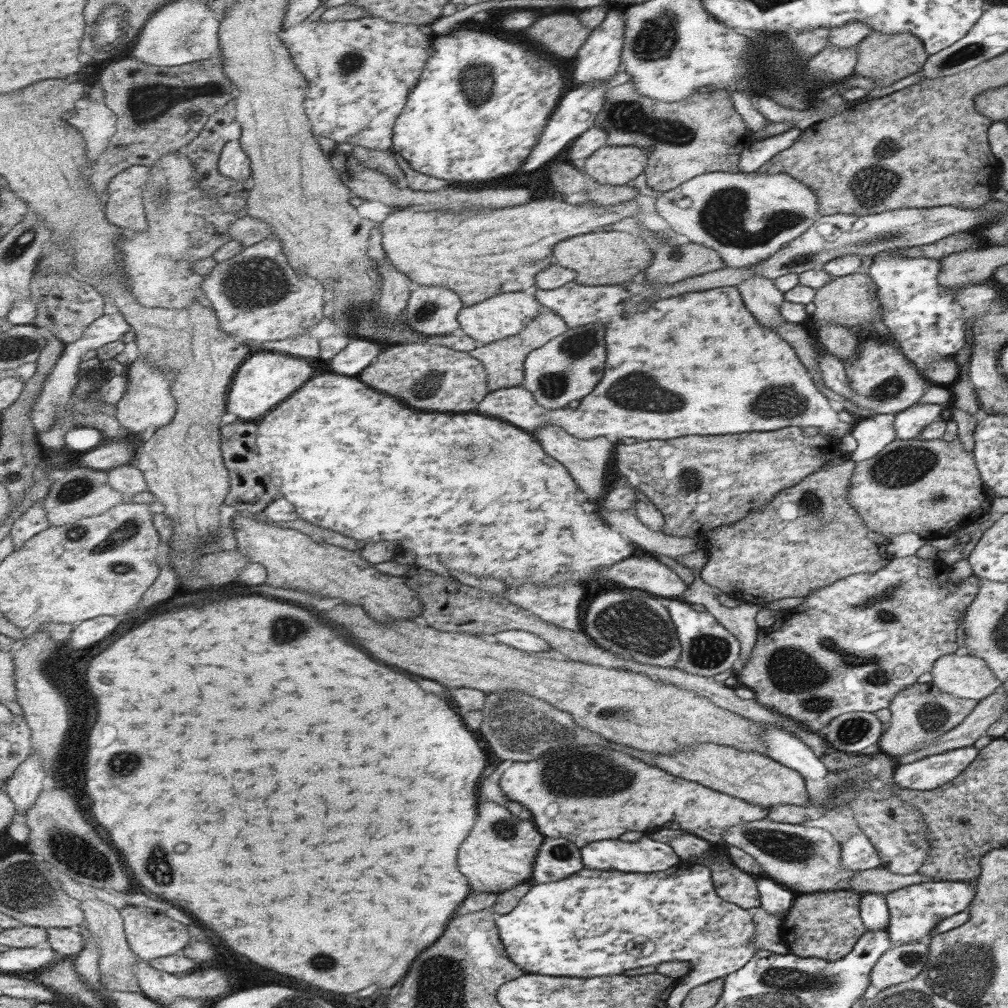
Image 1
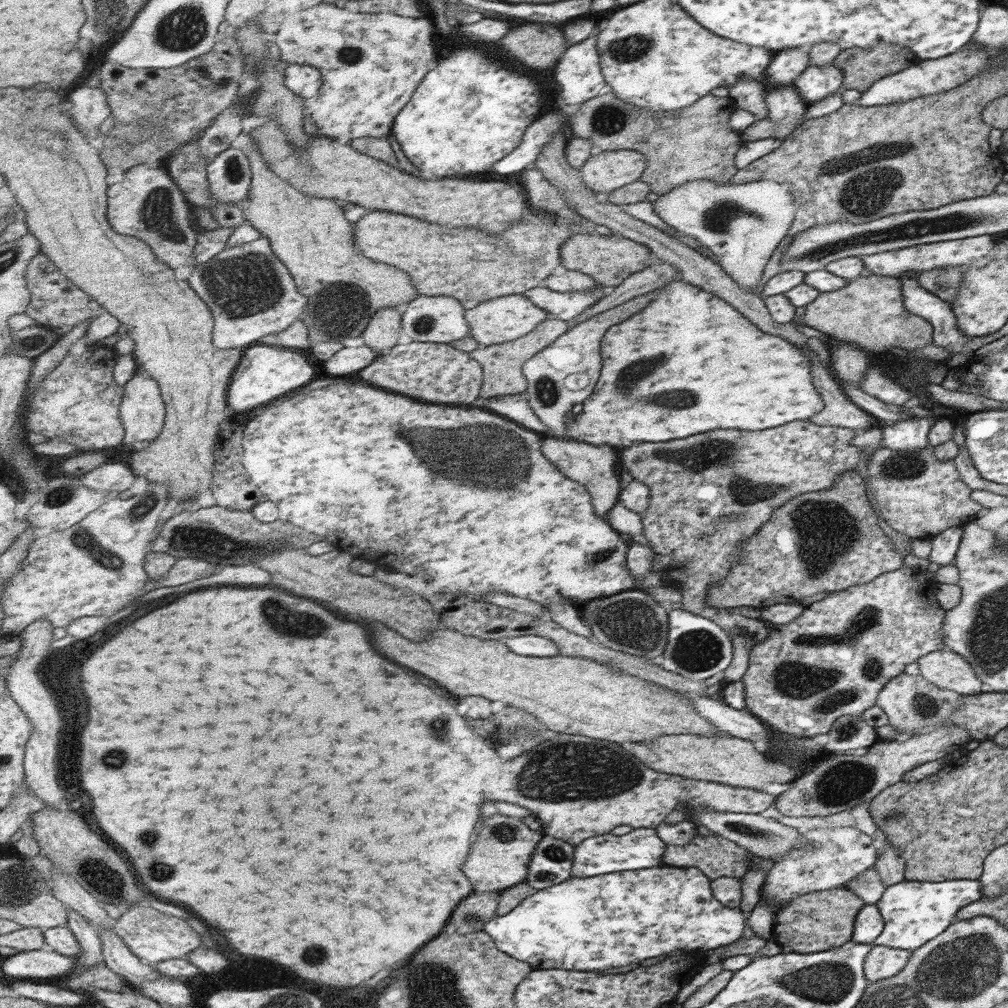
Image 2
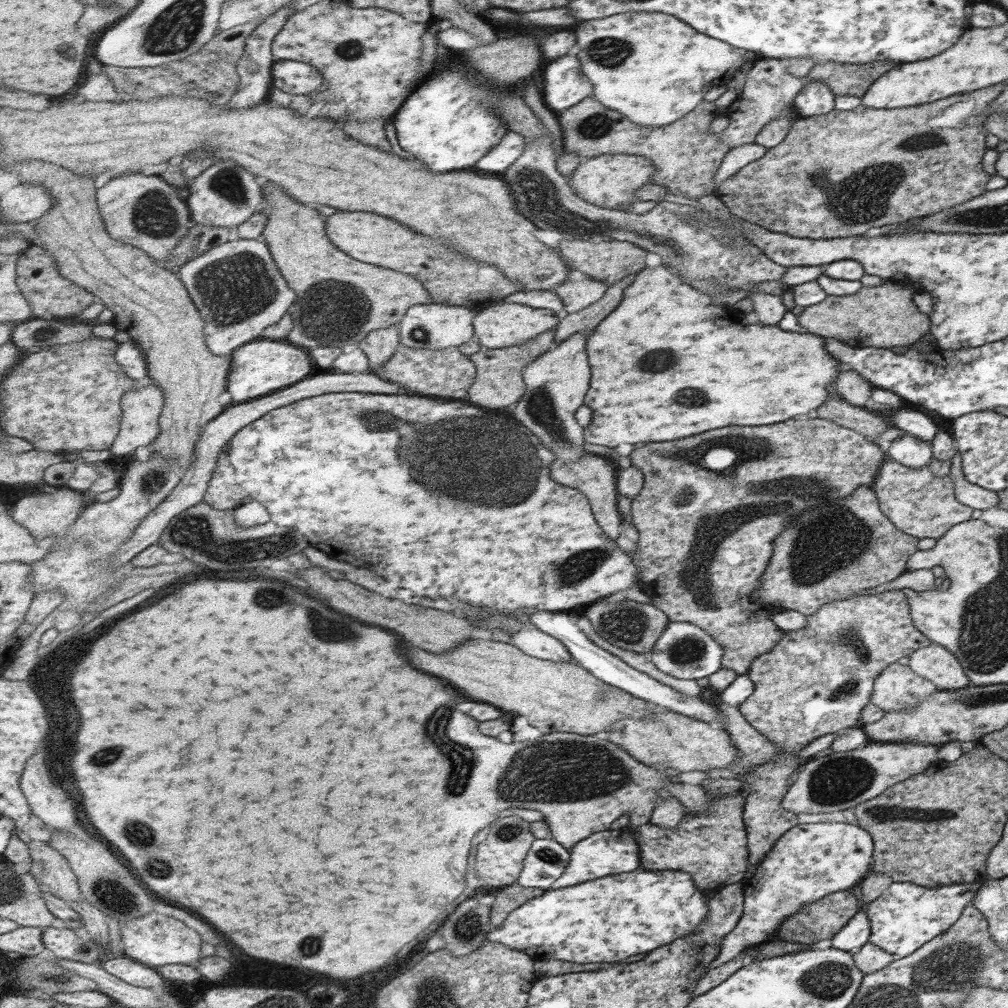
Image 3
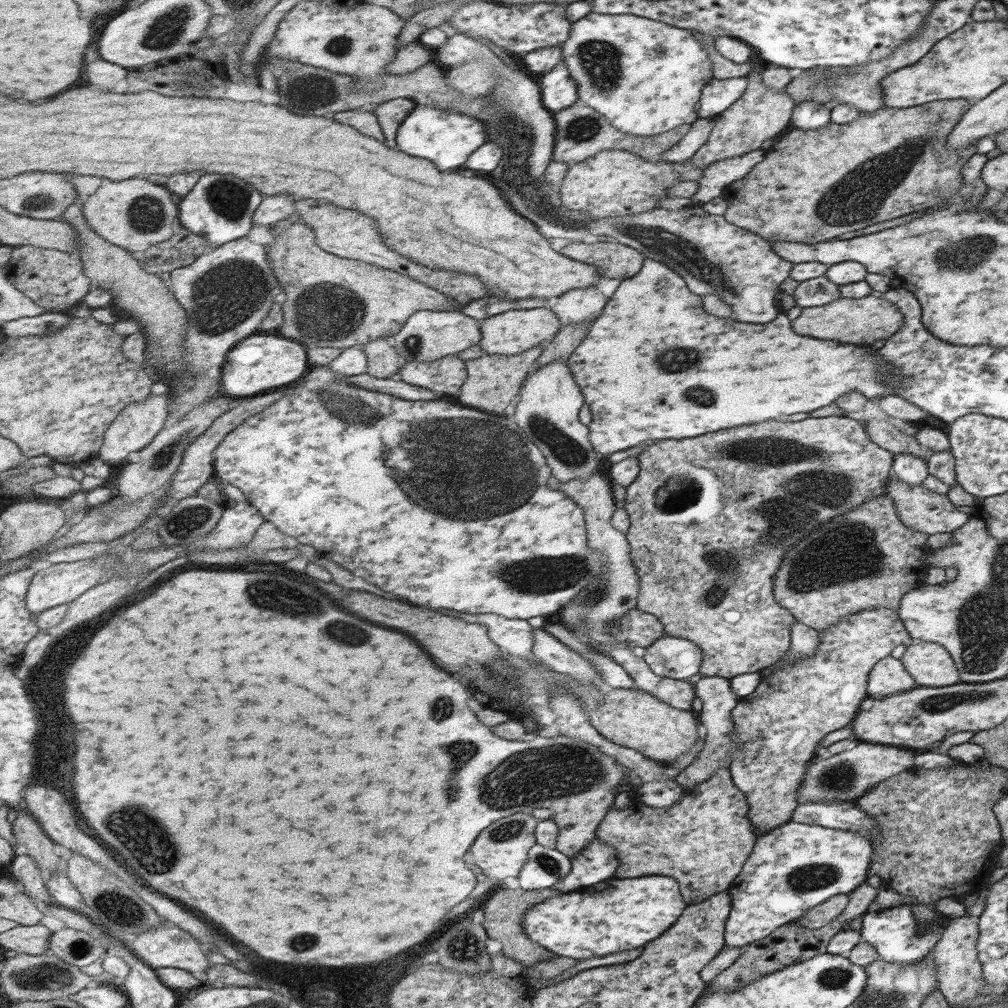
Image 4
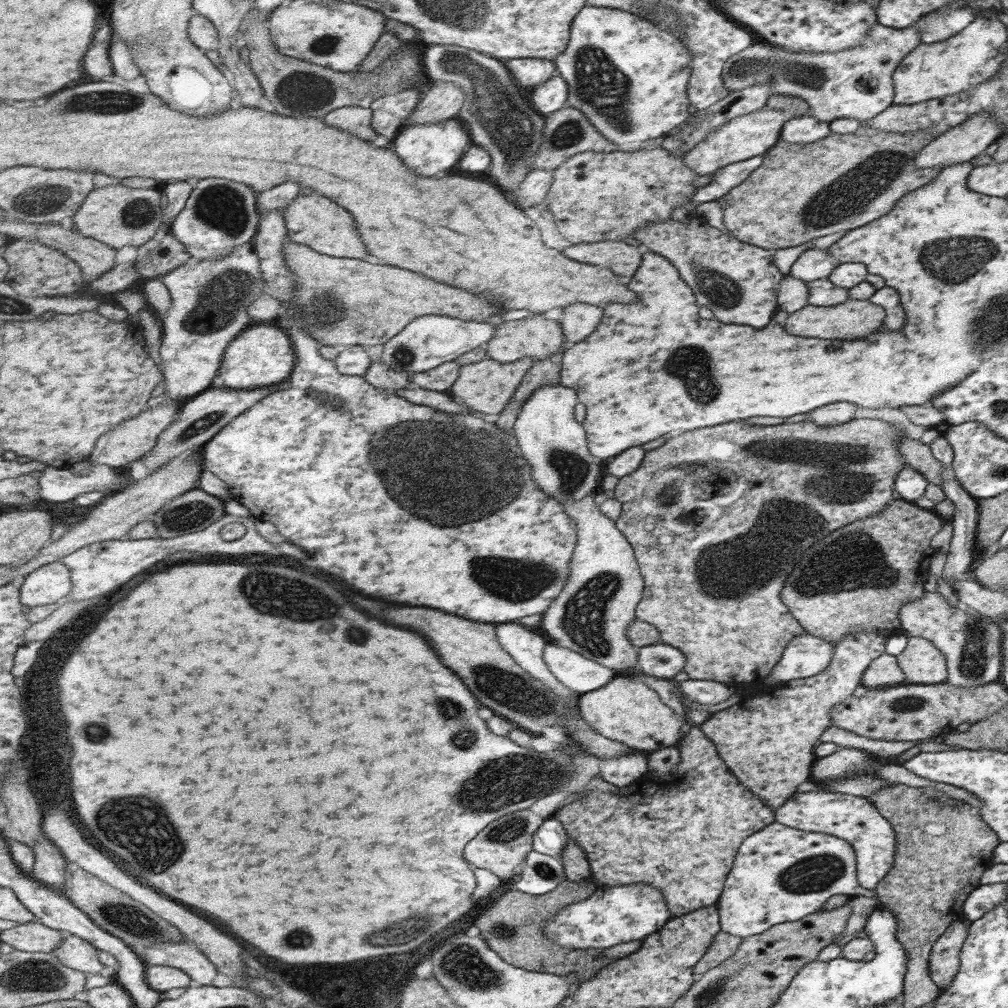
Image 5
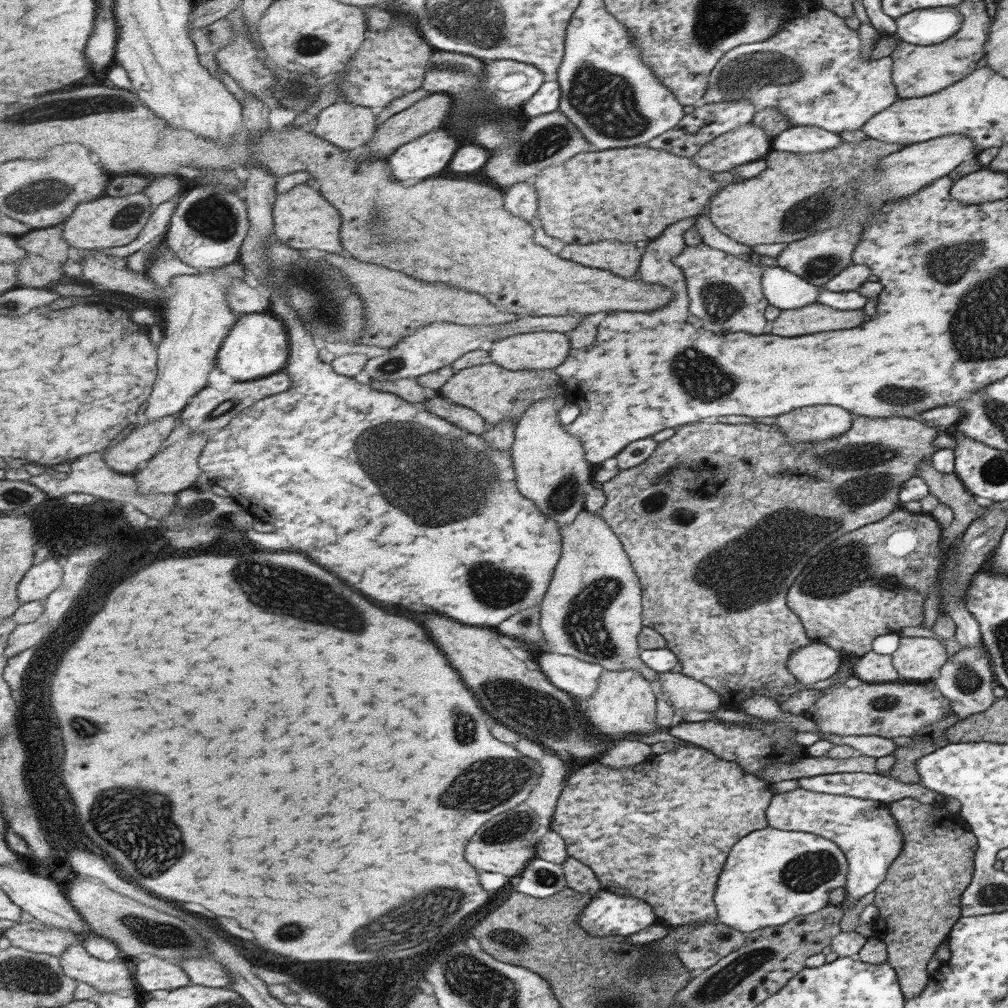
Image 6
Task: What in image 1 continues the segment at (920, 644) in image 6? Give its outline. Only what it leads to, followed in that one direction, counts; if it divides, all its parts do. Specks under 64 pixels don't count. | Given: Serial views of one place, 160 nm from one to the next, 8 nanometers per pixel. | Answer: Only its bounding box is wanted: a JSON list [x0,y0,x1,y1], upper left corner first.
[929,653,1000,702]

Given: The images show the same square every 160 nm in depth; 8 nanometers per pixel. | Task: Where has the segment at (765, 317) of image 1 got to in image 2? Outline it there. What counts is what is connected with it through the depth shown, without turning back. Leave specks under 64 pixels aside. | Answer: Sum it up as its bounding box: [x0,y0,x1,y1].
[652,179,794,296]

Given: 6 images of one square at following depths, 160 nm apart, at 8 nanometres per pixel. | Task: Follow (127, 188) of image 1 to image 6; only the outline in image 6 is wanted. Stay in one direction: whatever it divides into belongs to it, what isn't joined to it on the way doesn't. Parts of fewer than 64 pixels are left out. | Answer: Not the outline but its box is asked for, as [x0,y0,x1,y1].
[64,193,155,251]

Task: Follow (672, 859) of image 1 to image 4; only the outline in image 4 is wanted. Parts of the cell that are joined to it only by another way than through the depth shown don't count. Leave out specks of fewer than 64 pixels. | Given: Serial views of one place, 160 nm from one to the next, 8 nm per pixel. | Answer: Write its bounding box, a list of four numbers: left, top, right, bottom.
[554,838,616,892]

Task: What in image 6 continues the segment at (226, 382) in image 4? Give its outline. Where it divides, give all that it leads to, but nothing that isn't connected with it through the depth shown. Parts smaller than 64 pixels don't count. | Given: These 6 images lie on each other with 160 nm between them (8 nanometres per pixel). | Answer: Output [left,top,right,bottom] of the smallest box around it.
[219,312,290,382]

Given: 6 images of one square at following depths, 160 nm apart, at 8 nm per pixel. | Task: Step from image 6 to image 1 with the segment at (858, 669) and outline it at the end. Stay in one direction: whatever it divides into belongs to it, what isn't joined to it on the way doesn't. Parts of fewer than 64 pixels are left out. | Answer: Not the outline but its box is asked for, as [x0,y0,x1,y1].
[876,683,976,758]

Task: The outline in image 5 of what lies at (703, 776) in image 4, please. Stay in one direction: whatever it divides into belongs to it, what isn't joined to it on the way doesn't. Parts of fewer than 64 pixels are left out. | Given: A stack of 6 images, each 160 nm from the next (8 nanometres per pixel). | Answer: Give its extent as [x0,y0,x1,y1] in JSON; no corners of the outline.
[677,679,735,706]

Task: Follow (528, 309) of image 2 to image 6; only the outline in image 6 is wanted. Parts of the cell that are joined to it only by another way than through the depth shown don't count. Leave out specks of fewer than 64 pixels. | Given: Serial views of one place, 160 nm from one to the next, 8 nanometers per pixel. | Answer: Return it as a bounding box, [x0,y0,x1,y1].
[490,331,569,369]

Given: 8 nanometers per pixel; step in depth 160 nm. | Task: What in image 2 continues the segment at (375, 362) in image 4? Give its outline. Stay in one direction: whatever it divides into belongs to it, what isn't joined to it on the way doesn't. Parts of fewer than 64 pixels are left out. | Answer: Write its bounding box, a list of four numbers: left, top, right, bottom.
[362,307,404,356]

